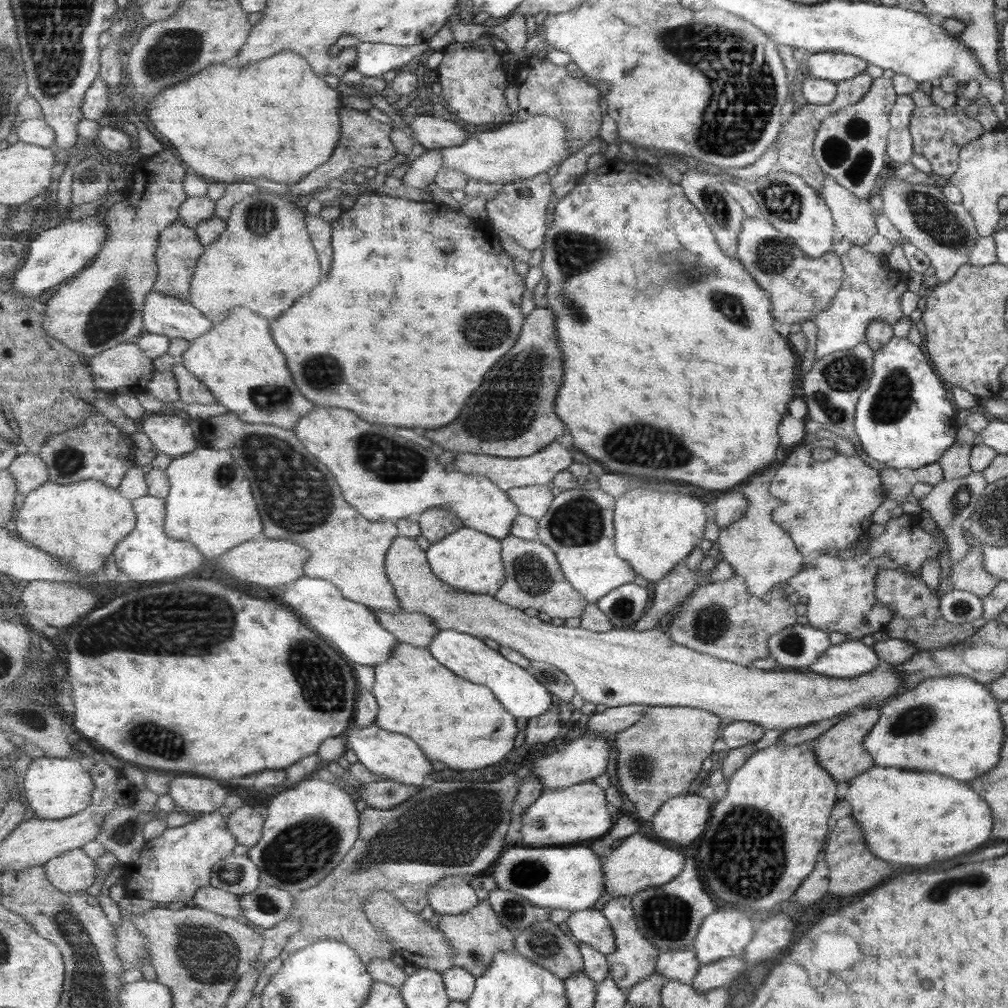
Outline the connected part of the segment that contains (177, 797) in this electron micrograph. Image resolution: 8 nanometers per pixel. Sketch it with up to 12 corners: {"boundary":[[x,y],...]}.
{"boundary":[[171,778],[166,791],[177,809],[213,812],[229,796],[221,782]]}

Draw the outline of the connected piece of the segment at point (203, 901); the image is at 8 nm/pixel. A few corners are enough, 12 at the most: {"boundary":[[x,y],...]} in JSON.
{"boundary":[[208,885],[193,905],[226,917],[242,914],[239,895]]}

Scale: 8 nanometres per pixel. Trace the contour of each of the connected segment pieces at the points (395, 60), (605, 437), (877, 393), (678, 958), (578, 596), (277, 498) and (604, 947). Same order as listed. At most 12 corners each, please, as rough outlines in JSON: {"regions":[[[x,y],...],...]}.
{"regions":[[[429,43],[358,46],[356,69],[383,76],[404,69]],[[615,162],[540,268],[613,472],[777,463],[799,358],[681,184]],[[918,346],[873,351],[854,410],[863,452],[914,471],[955,440]],[[693,858],[679,880],[637,892],[642,933],[668,980],[691,984],[691,943],[715,908]],[[502,538],[506,583],[494,596],[550,618],[588,600],[541,540]],[[235,413],[204,445],[247,472],[265,537],[303,545],[305,575],[399,613],[372,521],[295,436]],[[601,910],[574,912],[567,925],[576,942],[608,956],[618,950]]]}

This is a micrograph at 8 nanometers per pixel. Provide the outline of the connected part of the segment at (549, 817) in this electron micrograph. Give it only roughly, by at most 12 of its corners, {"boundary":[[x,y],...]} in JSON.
{"boundary":[[593,781],[547,788],[521,815],[523,844],[557,846],[613,828]]}

